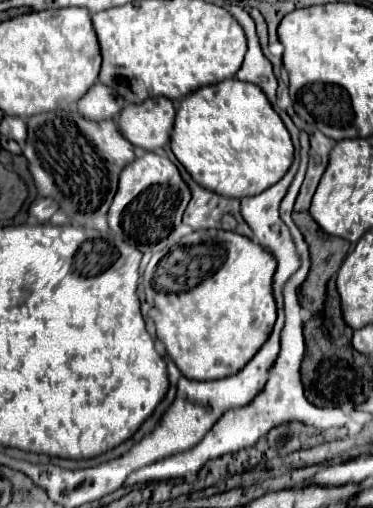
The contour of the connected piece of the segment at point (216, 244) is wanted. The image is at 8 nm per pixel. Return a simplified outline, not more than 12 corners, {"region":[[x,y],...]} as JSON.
{"region":[[197,230],[153,254],[149,316],[183,376],[225,378],[277,320],[277,260]]}

